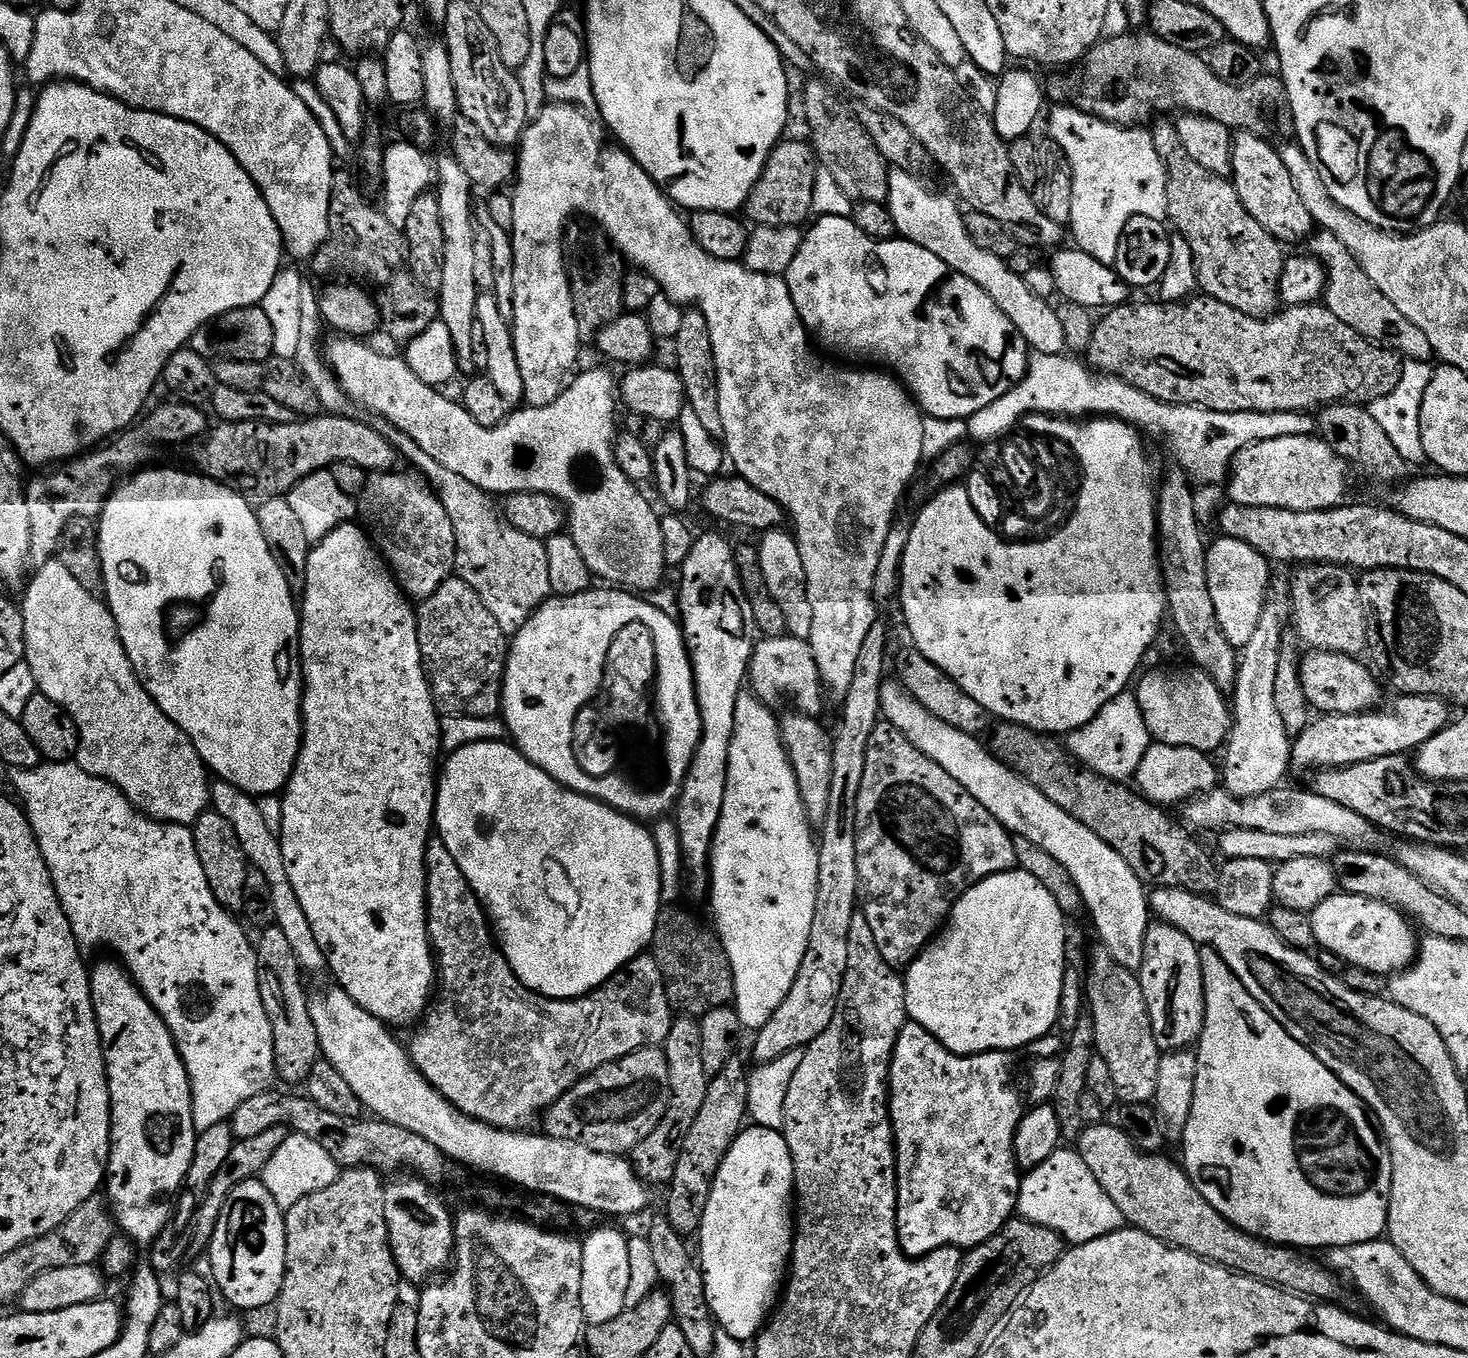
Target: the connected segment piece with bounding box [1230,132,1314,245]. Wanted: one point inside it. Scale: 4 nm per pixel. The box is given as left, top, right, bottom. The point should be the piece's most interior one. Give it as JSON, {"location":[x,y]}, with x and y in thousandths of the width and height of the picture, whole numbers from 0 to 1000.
{"location":[860,135]}

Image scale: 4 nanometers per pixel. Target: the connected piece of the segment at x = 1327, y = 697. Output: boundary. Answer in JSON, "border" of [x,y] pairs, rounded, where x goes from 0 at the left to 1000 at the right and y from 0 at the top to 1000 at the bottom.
{"border":[[[889,479],[886,487],[886,499],[891,519],[897,525],[906,527],[935,524],[941,518],[941,501],[938,496],[934,491],[932,493],[929,487],[923,483],[915,483],[911,480]]]}

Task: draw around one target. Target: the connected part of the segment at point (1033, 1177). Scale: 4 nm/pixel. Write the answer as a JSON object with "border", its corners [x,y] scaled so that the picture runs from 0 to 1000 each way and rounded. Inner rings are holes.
{"border":[[[722,845],[715,850],[715,853],[713,853],[713,856],[710,856],[710,859],[697,864],[692,883],[694,898],[718,906],[730,918],[745,915],[745,912],[762,907],[767,901],[764,891],[759,888],[756,879],[753,879],[748,867],[743,865],[743,859],[737,856],[735,848],[730,846],[730,848],[728,845],[730,845]]]}

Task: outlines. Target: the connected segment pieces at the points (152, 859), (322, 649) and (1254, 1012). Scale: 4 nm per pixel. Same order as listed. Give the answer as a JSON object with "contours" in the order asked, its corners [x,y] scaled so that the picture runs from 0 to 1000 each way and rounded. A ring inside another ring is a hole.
{"contours":[[[[30,561],[27,566],[10,566],[7,566],[7,571],[10,585],[15,590],[16,598],[23,611],[25,619],[29,626],[29,632],[35,644],[37,655],[40,658],[45,676],[47,677],[50,691],[57,700],[74,698],[75,700],[80,701],[82,703],[80,704],[81,709],[87,714],[87,718],[98,730],[98,734],[104,739],[110,753],[113,753],[120,768],[120,772],[123,774],[131,800],[131,820],[134,834],[143,832],[143,829],[153,827],[157,819],[162,817],[162,814],[168,811],[168,809],[173,809],[173,806],[178,806],[186,800],[185,795],[189,795],[187,761],[184,750],[181,750],[181,741],[178,741],[178,732],[176,726],[176,705],[172,693],[169,693],[169,689],[166,687],[167,681],[146,661],[143,649],[140,649],[135,626],[132,623],[130,609],[112,607],[111,604],[105,604],[98,600],[84,587],[83,582],[64,570],[59,570],[59,567],[56,567],[50,561]]],[[[238,384],[232,386],[222,396],[215,398],[214,403],[210,408],[208,417],[208,432],[206,437],[206,447],[204,452],[204,492],[207,494],[207,517],[206,519],[206,529],[207,531],[207,544],[204,546],[204,554],[202,559],[202,563],[199,571],[192,581],[192,613],[190,616],[192,623],[192,632],[195,632],[195,644],[198,647],[198,652],[200,652],[200,658],[203,658],[203,664],[206,664],[206,670],[208,676],[211,676],[211,685],[214,685],[214,691],[217,691],[217,697],[219,697],[219,703],[223,715],[229,718],[228,724],[234,728],[247,744],[255,747],[260,753],[265,756],[275,757],[277,754],[283,755],[290,750],[293,740],[296,736],[296,728],[298,725],[298,711],[294,700],[294,691],[292,690],[292,644],[290,644],[290,626],[292,619],[296,616],[296,605],[297,603],[297,581],[298,580],[298,560],[297,563],[297,554],[300,550],[300,525],[298,524],[294,516],[294,506],[292,504],[292,498],[289,495],[289,485],[286,481],[285,473],[285,464],[283,463],[283,448],[281,443],[275,438],[272,433],[272,428],[270,426],[268,420],[264,417],[264,412],[259,409],[254,397],[245,385]]],[[[825,697],[817,698],[817,708],[819,708],[819,723],[820,724],[820,758],[816,767],[816,771],[814,772],[816,779],[816,797],[813,800],[813,813],[811,814],[811,823],[807,830],[805,837],[805,843],[807,842],[807,854],[805,853],[805,859],[809,863],[811,870],[816,876],[816,879],[819,879],[819,882],[822,882],[822,885],[824,885],[824,888],[827,888],[827,891],[830,891],[830,894],[832,894],[832,897],[835,897],[847,907],[851,907],[857,913],[862,913],[864,916],[871,916],[873,918],[879,918],[884,920],[890,920],[888,919],[900,919],[904,920],[906,919],[918,919],[921,916],[927,916],[928,915],[933,915],[934,913],[941,912],[943,909],[946,904],[946,889],[947,888],[947,882],[948,881],[948,853],[947,853],[947,847],[946,843],[932,816],[929,812],[917,799],[913,797],[911,793],[902,784],[897,778],[896,778],[892,772],[887,770],[882,766],[879,761],[876,759],[873,755],[865,747],[862,743],[858,739],[851,732],[851,729],[849,729],[849,726],[846,726],[846,723],[841,717],[841,714],[838,714],[838,711],[835,711],[835,708],[832,708],[832,703],[830,703]]]]}

